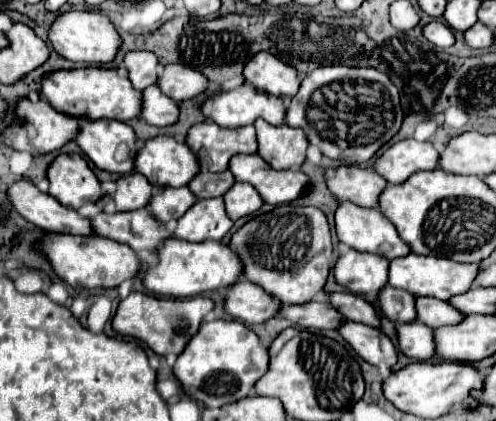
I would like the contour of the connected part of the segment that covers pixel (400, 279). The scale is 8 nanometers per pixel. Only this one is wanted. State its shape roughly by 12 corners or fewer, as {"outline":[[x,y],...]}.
{"outline":[[410,252],[394,258],[388,284],[448,300],[470,288],[478,264]]}

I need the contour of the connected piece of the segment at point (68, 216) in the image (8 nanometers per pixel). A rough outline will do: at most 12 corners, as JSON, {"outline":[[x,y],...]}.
{"outline":[[32,180],[8,186],[22,218],[46,232],[92,234],[88,218]]}

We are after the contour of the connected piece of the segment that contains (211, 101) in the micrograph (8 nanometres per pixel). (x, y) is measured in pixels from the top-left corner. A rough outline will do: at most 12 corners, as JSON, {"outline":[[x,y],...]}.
{"outline":[[248,82],[218,90],[200,112],[218,126],[238,128],[264,118],[282,124],[280,96]]}

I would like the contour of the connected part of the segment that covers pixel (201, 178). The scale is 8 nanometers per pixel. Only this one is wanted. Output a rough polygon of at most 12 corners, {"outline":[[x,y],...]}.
{"outline":[[198,172],[188,188],[196,198],[222,196],[234,176]]}

